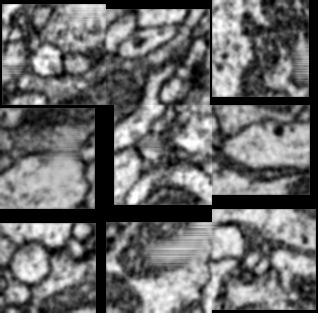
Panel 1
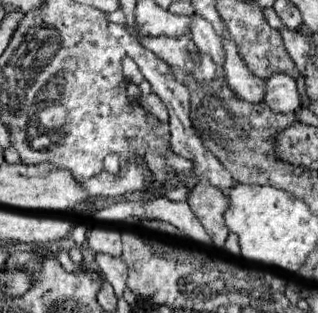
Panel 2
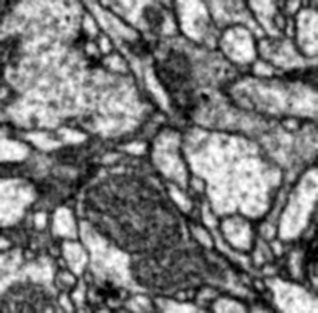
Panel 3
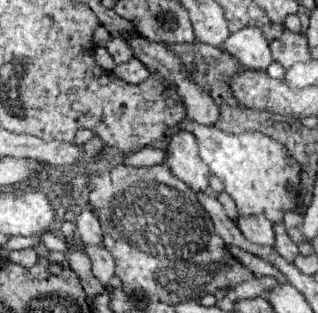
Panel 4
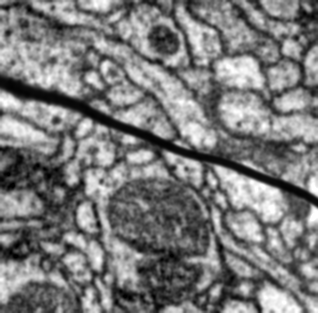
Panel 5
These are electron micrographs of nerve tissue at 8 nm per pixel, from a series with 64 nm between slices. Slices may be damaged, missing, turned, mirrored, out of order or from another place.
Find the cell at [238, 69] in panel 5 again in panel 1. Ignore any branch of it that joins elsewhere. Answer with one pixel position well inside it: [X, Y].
[47, 61]

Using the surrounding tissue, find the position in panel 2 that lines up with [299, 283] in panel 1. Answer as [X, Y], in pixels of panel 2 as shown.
[31, 276]

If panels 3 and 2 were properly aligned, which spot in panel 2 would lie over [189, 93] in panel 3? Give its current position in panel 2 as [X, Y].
[224, 145]

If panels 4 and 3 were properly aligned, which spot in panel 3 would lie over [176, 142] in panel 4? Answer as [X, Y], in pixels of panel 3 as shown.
[153, 137]

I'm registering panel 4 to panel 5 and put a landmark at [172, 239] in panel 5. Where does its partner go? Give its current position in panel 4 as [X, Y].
[173, 242]

